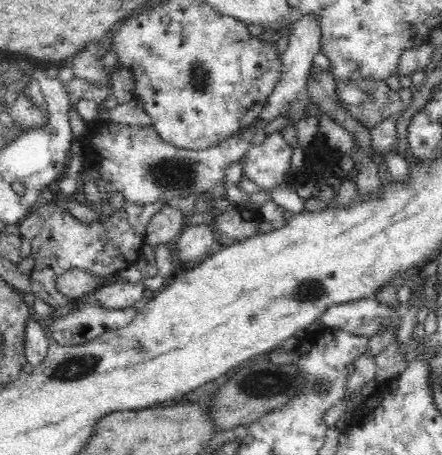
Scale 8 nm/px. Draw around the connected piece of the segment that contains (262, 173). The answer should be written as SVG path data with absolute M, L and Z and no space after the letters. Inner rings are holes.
M279 131L268 135L260 145L253 145L245 155L245 161L242 163L243 174L250 177L262 189L270 190L285 182L285 176L288 174L291 166L292 147L286 143L286 140L280 135Z

